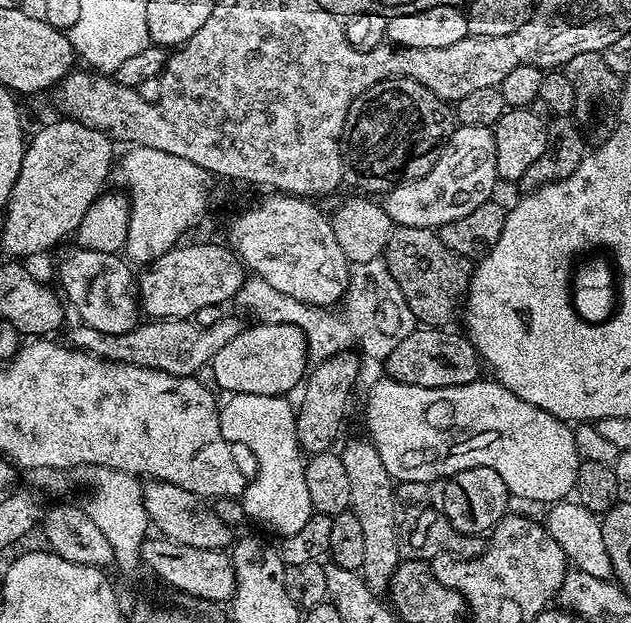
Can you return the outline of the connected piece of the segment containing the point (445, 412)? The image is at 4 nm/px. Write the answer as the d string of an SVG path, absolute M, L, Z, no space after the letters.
M387 377L381 378L381 380L381 383L373 385L372 391L376 396L368 403L369 436L367 435L367 438L374 441L378 457L382 457L382 463L386 465L388 474L392 476L393 480L400 483L427 483L432 485L435 484L435 479L443 481L462 469L489 467L494 469L494 473L498 473L498 477L502 477L505 485L510 488L511 494L515 498L517 495L518 498L524 499L528 495L528 499L532 503L551 505L561 502L573 494L582 460L579 451L576 449L576 437L573 428L565 420L538 409L538 405L528 405L526 401L522 401L522 397L518 397L513 391L506 389L501 383L495 381L489 381L489 383L477 381L466 385L458 385L457 387L411 387L405 383L396 383Z

